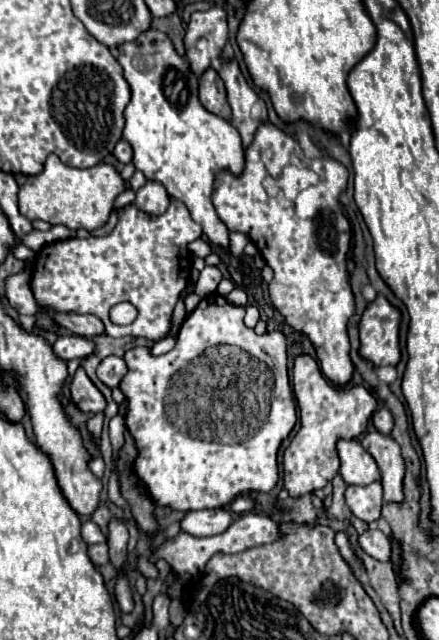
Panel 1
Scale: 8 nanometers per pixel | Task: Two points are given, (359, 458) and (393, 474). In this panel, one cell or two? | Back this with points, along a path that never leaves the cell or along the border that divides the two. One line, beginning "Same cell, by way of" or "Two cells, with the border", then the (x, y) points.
Two cells, with the border (361, 442), (361, 445), (363, 445), (363, 447), (373, 456), (373, 459), (375, 459), (377, 465), (379, 466), (380, 474), (382, 477), (380, 481)

